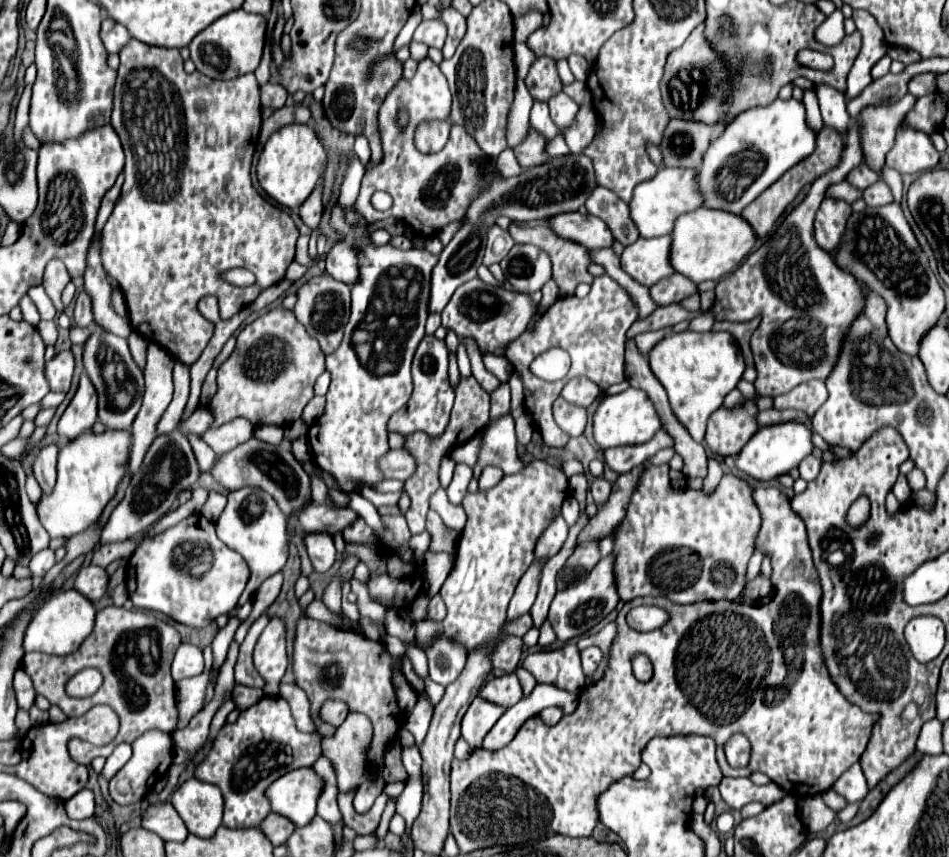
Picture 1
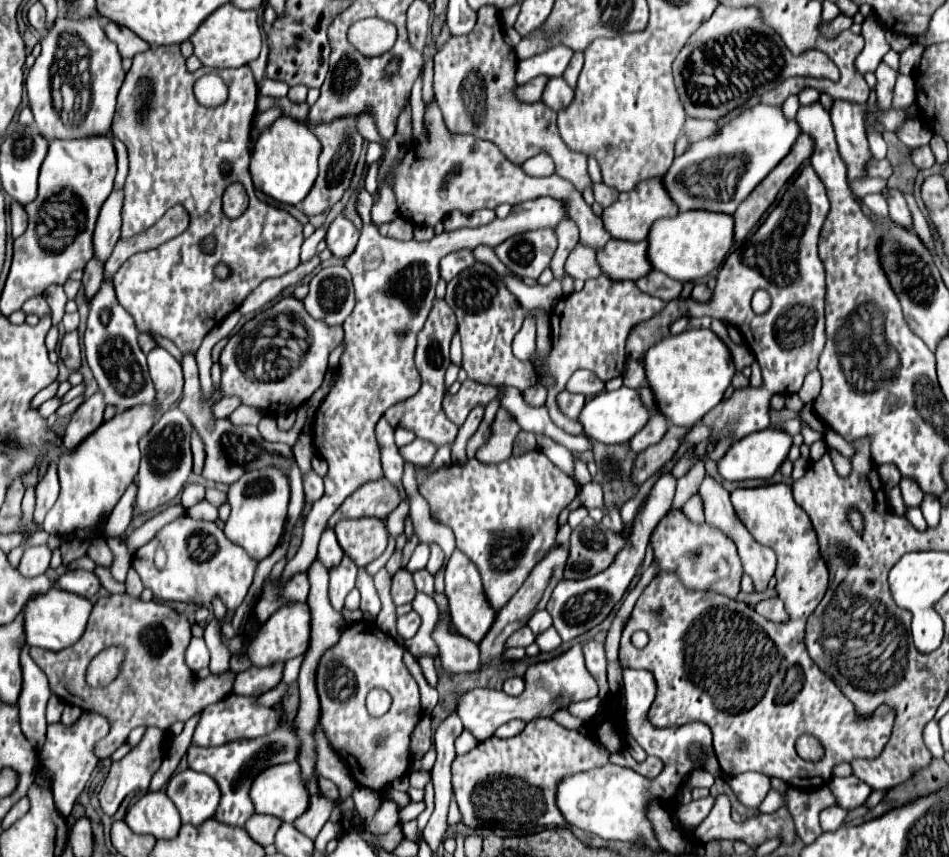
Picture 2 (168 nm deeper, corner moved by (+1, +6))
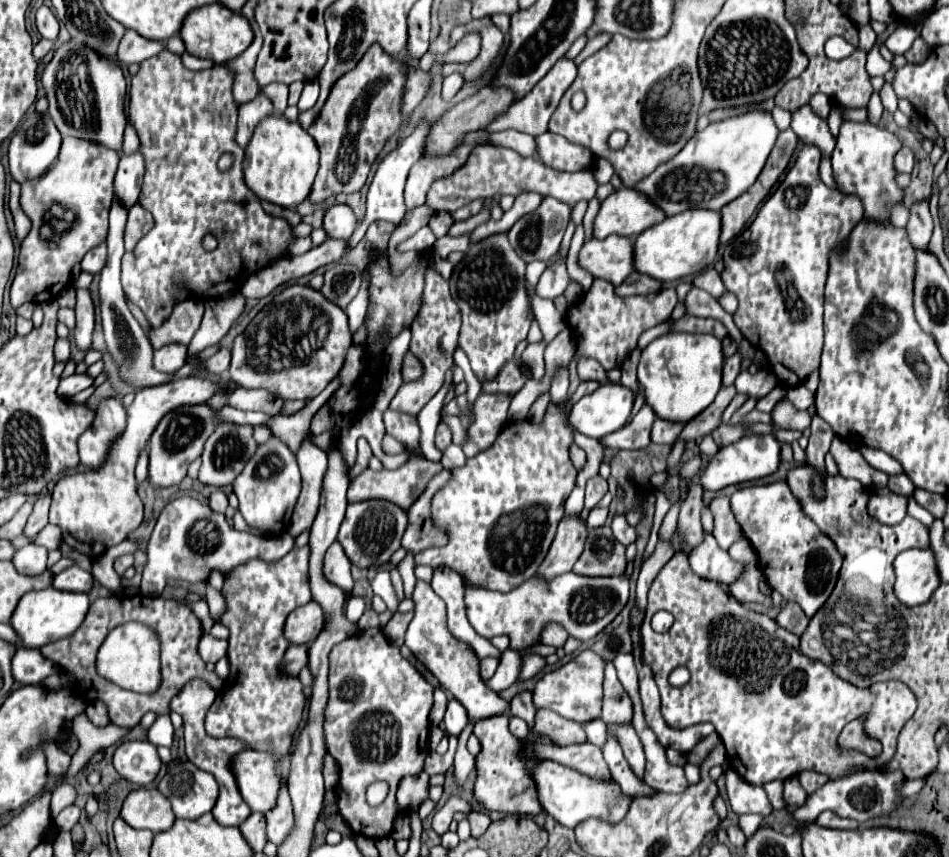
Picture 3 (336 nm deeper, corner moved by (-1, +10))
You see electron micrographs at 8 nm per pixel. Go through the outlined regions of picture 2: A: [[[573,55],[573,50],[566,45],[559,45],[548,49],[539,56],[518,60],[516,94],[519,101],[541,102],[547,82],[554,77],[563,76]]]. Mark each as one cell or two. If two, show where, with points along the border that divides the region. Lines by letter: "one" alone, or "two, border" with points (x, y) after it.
A: two, border (550, 78), (546, 74), (538, 74), (523, 84), (518, 85)

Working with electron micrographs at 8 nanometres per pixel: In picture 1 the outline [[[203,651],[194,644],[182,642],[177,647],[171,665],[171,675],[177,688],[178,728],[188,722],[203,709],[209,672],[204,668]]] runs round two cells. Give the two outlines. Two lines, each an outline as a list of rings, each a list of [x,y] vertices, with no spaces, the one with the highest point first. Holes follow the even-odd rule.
[[[182,642],[177,647],[174,660],[171,665],[171,675],[174,682],[179,682],[187,677],[194,677],[205,672],[203,651],[194,644]]]
[[[209,672],[187,677],[175,682],[177,688],[177,712],[179,714],[178,728],[185,727],[188,722],[203,709],[206,687],[209,682]]]

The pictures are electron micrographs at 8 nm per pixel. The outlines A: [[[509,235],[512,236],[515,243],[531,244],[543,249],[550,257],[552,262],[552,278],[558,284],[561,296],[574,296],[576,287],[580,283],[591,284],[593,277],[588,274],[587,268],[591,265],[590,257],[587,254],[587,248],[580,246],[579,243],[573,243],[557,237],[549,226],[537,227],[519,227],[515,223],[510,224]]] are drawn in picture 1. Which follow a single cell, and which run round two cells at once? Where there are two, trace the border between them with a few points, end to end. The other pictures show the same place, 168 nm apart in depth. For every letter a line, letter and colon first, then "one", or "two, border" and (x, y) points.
A: one

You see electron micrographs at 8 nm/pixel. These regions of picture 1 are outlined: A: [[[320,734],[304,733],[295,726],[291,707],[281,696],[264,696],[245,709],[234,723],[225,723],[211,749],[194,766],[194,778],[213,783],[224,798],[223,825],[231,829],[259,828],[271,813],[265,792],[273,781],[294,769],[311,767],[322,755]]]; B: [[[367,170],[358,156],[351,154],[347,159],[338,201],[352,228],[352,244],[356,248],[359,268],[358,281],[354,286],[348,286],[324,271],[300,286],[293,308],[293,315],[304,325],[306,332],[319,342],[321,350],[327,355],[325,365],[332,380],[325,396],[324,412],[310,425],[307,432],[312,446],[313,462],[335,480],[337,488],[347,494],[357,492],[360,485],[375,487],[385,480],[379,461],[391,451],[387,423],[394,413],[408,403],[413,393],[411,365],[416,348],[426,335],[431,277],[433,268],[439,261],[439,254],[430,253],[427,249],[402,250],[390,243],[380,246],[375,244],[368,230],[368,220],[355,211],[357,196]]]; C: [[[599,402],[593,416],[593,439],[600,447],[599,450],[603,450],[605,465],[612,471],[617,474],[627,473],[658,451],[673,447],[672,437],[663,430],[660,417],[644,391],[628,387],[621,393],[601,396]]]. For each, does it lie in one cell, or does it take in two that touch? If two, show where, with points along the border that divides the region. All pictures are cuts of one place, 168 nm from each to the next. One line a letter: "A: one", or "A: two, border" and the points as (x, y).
A: one
B: two, border (351, 286), (350, 313), (342, 331), (341, 340), (337, 347), (327, 356)
C: two, border (662, 429), (660, 428), (645, 442), (635, 445), (612, 446), (603, 450)

